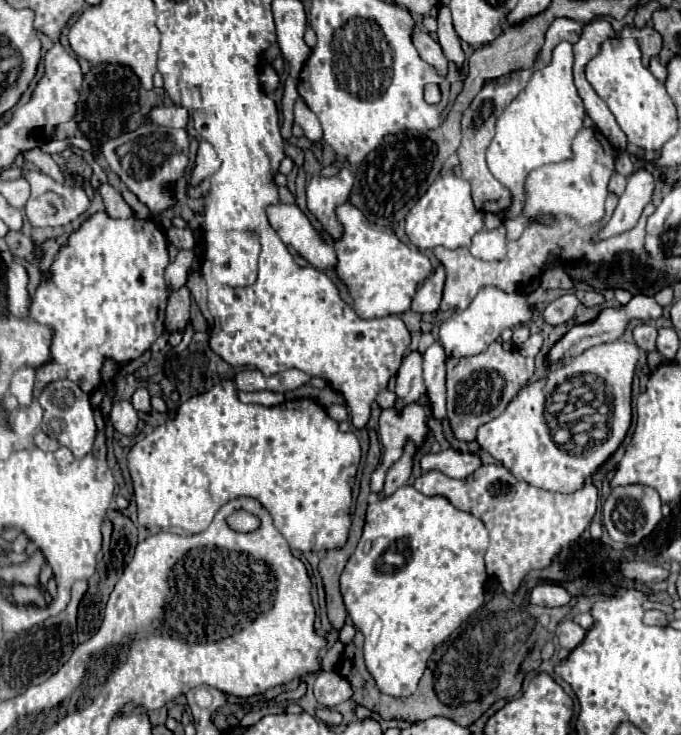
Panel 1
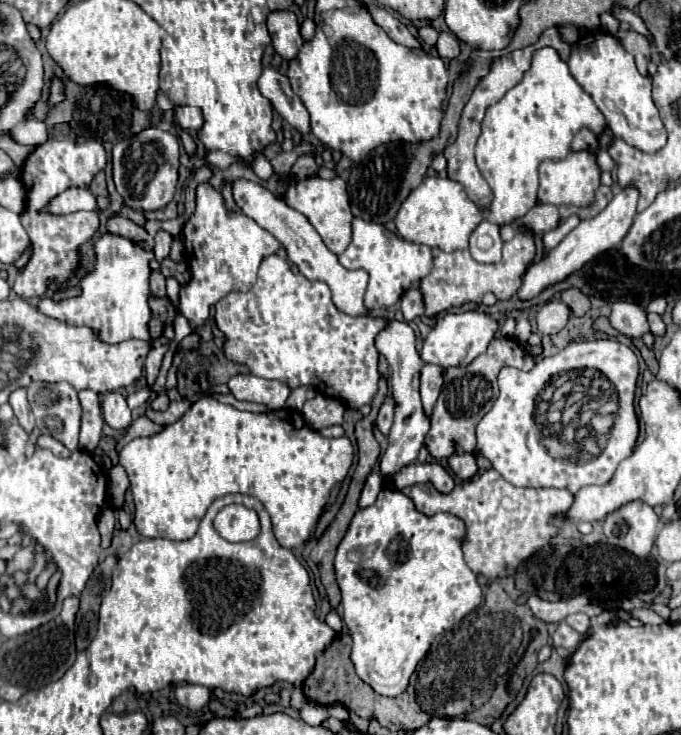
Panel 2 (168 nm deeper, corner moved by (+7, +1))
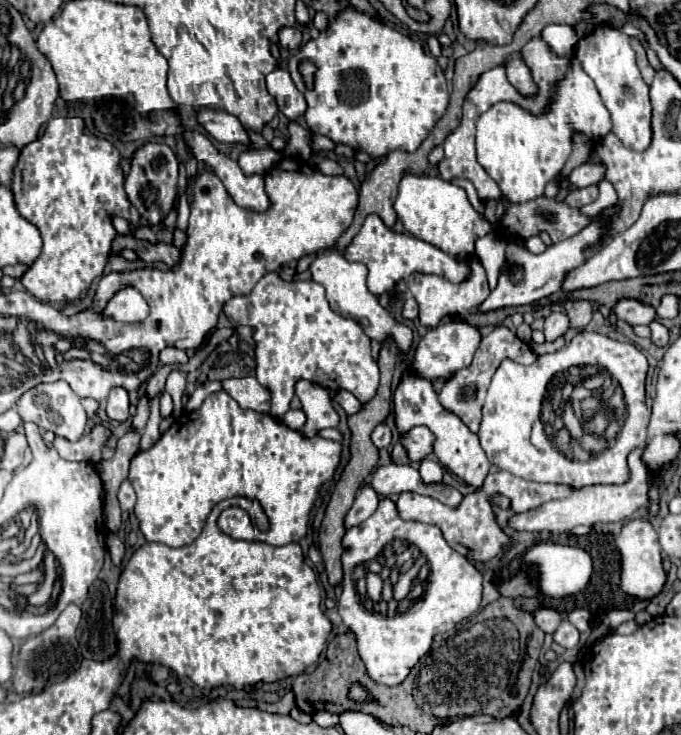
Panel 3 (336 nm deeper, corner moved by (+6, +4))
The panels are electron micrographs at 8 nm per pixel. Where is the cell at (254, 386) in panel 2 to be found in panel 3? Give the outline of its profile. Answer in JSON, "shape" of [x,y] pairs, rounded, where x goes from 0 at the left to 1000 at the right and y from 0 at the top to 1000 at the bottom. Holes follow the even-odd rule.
{"shape":[[[354,513],[354,516],[333,516],[327,518],[327,529],[357,554],[372,556],[380,562],[395,562],[398,535],[386,527],[374,513]]]}

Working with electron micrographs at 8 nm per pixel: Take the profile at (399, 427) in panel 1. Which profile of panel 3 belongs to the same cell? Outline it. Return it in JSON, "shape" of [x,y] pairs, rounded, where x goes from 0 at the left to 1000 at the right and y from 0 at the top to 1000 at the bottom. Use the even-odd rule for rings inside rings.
{"shape":[[[536,657],[527,668],[524,668],[524,676],[521,676],[521,684],[518,690],[512,693],[510,703],[507,703],[507,717],[518,717],[518,714],[527,714],[530,709],[536,709],[539,703],[545,703],[554,693],[554,684],[557,684],[557,673],[554,668],[545,663],[545,657]]]}

